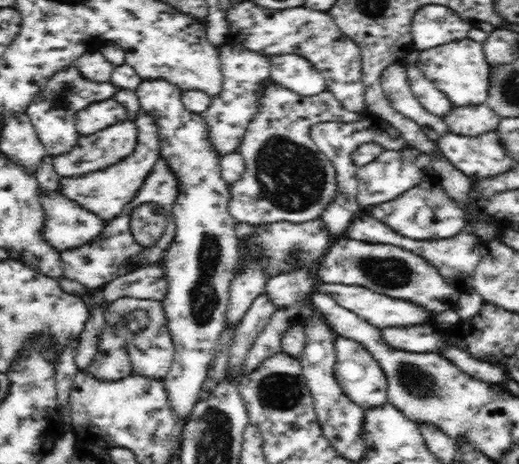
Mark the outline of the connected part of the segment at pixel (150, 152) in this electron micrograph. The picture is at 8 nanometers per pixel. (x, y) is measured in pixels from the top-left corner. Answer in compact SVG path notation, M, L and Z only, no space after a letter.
M140 108L134 122L138 129L138 138L136 150L131 155L104 170L60 179L60 188L65 197L79 203L81 207L87 211L92 211L97 217L105 221L112 220L126 212L124 207L137 195L143 182L153 171L153 166L161 159L159 132L154 117Z

